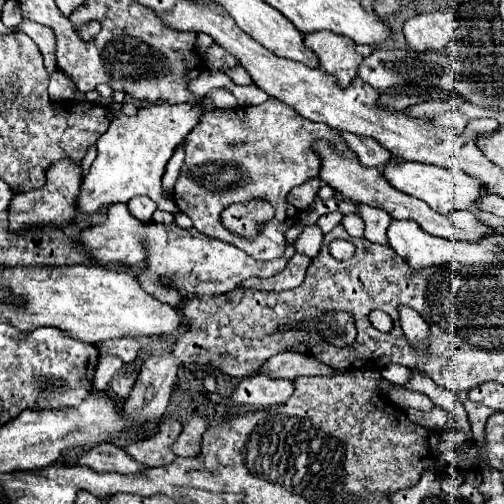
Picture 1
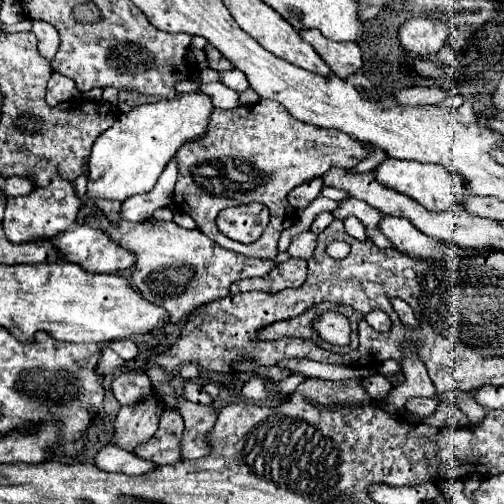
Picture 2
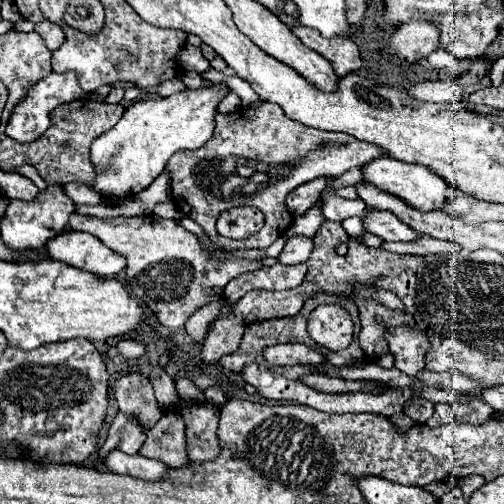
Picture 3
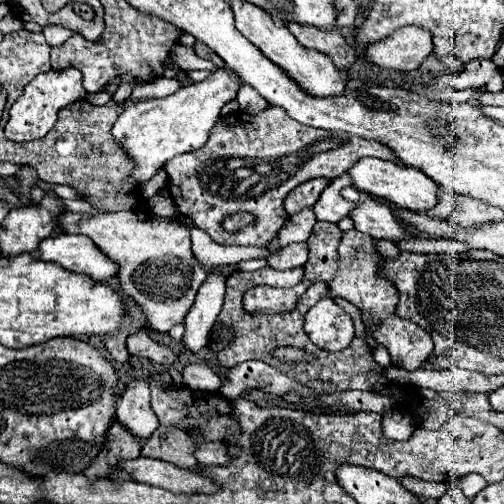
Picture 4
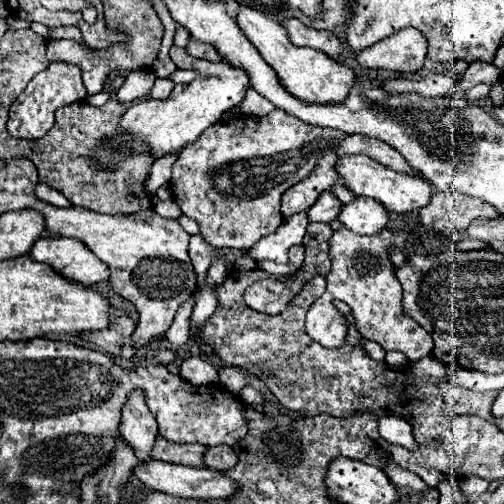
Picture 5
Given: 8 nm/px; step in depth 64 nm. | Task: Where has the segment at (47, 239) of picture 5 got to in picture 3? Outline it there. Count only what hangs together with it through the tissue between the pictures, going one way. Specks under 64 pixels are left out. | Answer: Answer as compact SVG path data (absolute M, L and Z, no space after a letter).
M62 232L46 242L46 254L50 260L60 260L100 278L110 278L124 270L124 258L104 248L92 234Z

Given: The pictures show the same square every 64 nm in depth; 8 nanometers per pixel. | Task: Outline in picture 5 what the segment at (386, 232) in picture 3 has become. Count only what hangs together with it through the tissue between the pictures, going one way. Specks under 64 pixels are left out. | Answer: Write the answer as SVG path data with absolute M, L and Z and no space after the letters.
M362 196L344 204L336 220L356 234L376 234L388 226L388 212L380 202Z

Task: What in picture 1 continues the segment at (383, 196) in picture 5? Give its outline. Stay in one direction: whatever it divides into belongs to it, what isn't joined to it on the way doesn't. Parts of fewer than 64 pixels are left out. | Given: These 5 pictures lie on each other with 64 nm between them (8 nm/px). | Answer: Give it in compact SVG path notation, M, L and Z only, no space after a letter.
M388 162L382 170L384 178L398 188L400 192L414 196L422 202L426 202L432 210L440 214L448 214L452 210L472 210L480 194L484 190L480 188L480 180L468 178L464 172L442 168L442 166L432 166L432 164L420 164L420 162Z

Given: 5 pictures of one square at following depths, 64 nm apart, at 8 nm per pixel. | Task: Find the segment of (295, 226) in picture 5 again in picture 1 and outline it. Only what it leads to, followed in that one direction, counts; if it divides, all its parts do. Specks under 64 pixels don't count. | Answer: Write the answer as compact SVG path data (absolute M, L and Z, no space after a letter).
M340 212L324 214L324 216L320 216L320 218L318 218L318 228L326 234L326 232L330 232L336 224L340 224L340 220L342 220L342 214L340 214Z

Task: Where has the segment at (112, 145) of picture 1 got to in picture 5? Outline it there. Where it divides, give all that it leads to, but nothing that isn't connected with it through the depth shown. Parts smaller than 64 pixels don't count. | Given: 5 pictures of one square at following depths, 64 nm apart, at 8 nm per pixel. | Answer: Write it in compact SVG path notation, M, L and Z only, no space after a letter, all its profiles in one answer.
M178 46L170 48L170 58L182 70L196 70L200 78L184 86L176 84L172 94L166 100L146 98L138 104L132 104L120 120L122 130L128 130L140 140L144 140L150 146L150 152L154 158L160 158L166 152L192 144L192 140L196 140L196 136L200 136L200 132L204 132L208 126L216 124L226 110L238 106L244 100L246 90L250 88L248 74L226 60L210 62L210 60L192 58L186 54L184 48L178 48Z

